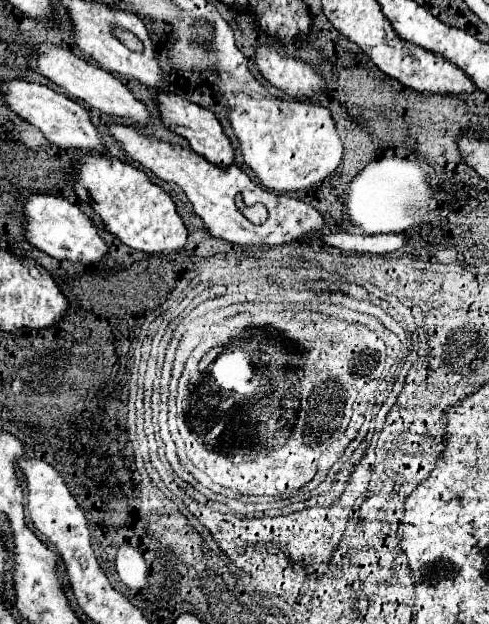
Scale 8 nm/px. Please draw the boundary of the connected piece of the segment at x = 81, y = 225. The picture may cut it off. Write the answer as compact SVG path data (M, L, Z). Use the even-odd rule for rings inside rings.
M31 196L25 200L23 208L27 216L27 230L25 230L25 240L47 252L49 256L57 260L69 260L69 262L79 262L79 264L99 264L101 260L107 258L109 246L107 242L99 236L93 220L81 212L79 206L69 204L65 198L57 196Z

